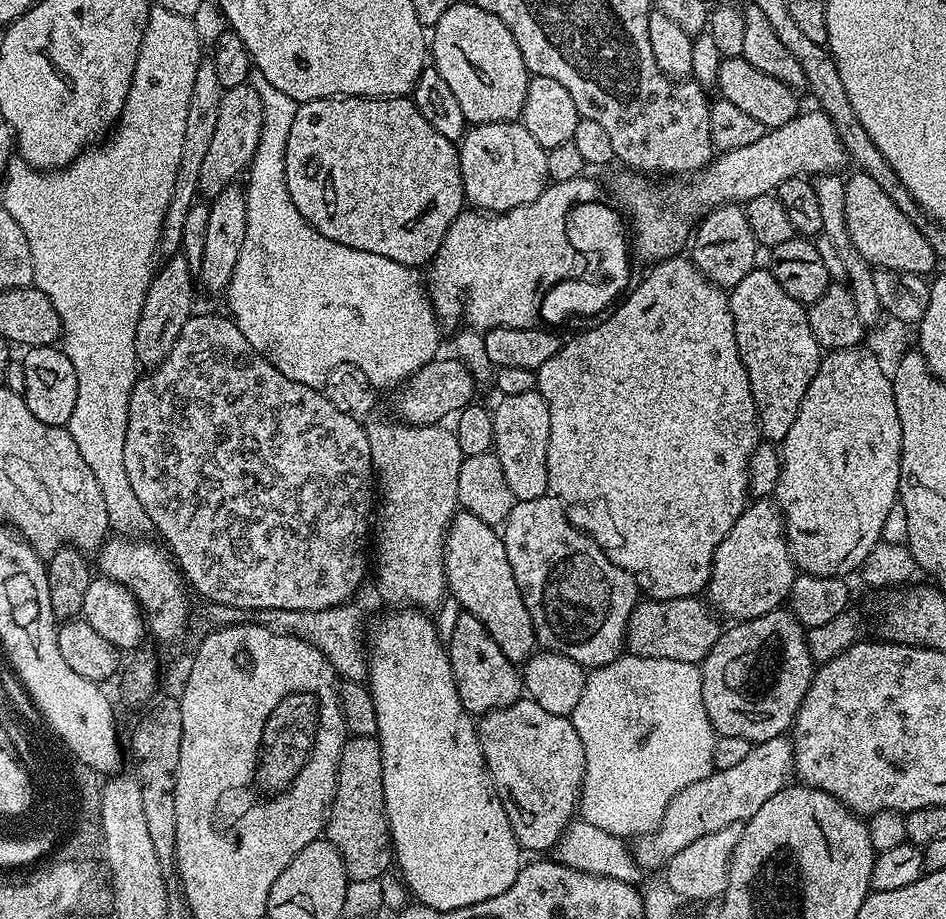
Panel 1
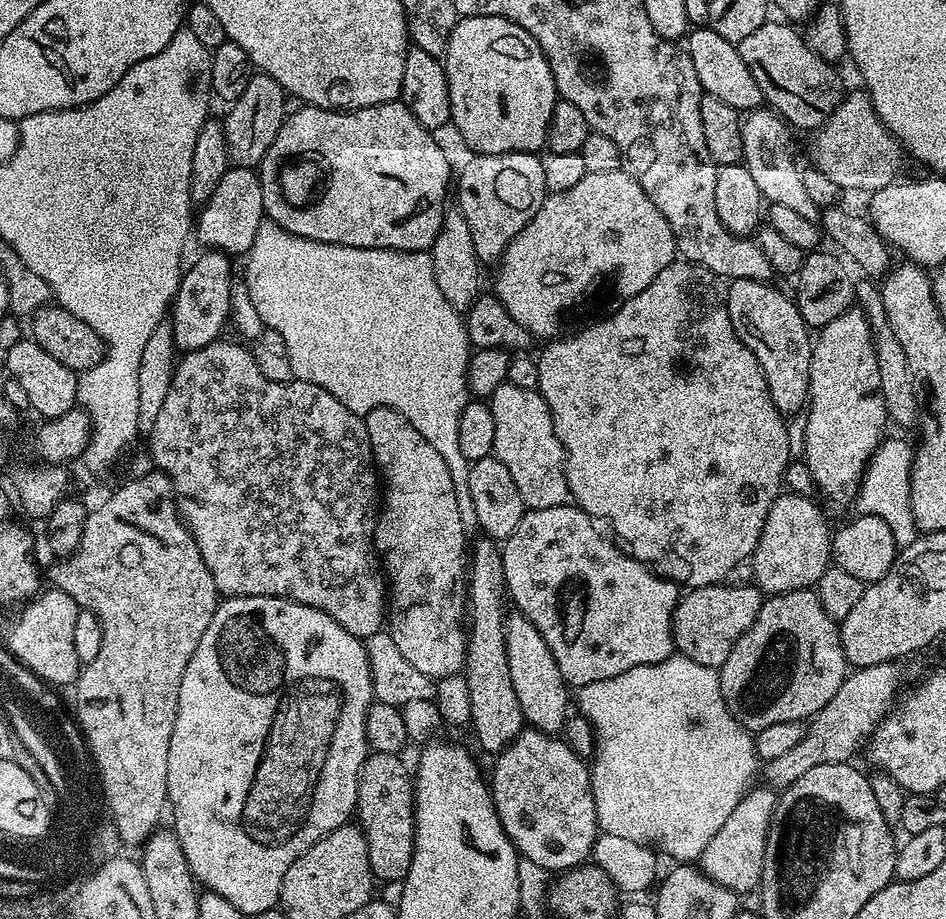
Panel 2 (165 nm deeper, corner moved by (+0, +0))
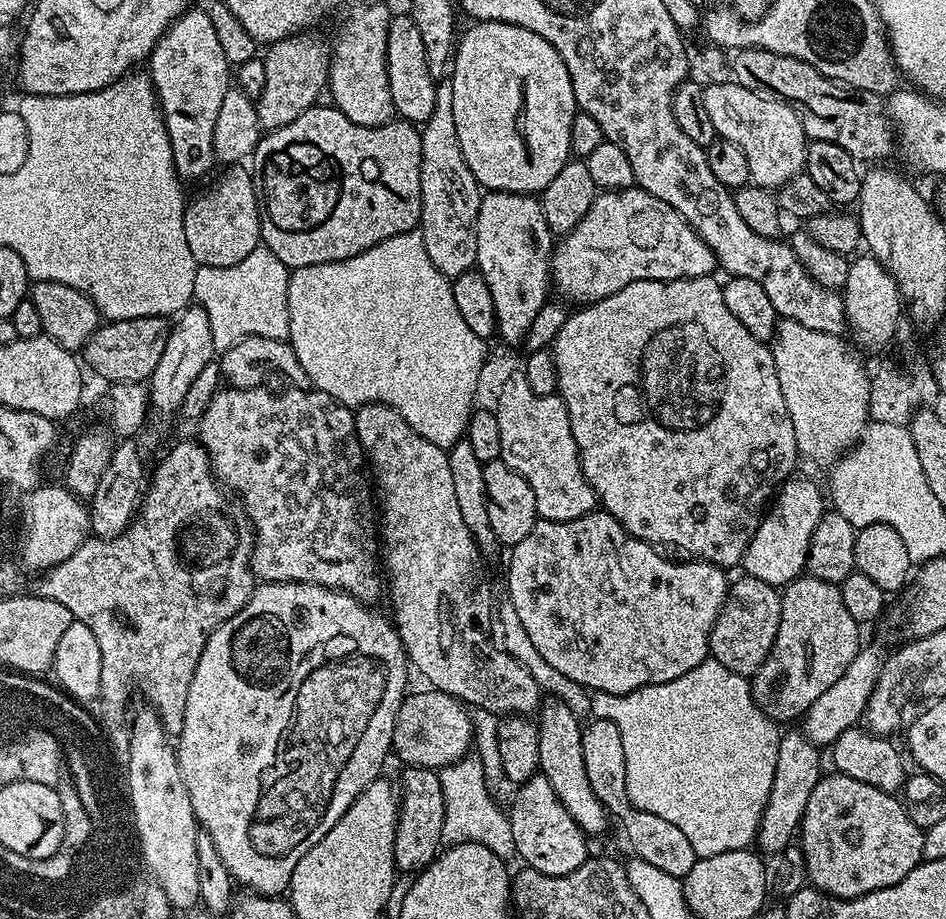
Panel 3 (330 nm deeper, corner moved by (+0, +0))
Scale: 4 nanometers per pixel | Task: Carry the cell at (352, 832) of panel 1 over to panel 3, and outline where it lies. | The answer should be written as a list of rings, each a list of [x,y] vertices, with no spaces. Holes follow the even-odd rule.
[[[405,767],[404,789],[398,792],[400,812],[396,816],[394,834],[394,862],[401,873],[419,874],[436,859],[442,848],[444,820],[443,790],[439,771],[430,768]]]

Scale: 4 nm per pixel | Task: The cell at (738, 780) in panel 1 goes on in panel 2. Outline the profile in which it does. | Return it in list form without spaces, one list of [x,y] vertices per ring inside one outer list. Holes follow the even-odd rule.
[[[893,662],[849,671],[838,694],[834,694],[834,698],[830,698],[830,702],[822,706],[820,713],[812,717],[802,742],[798,742],[798,746],[793,746],[786,754],[763,765],[762,776],[764,772],[765,778],[769,780],[765,781],[783,790],[798,782],[798,778],[802,778],[802,774],[806,774],[806,770],[813,766],[849,763],[853,759],[852,755],[859,748],[861,751],[862,745],[897,703],[898,693],[901,691],[900,667],[899,663]]]

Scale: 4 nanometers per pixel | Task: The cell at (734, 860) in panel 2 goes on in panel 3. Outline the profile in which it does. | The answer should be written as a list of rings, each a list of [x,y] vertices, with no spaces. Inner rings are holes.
[[[785,731],[781,735],[770,798],[762,810],[760,826],[756,830],[755,843],[760,844],[759,851],[761,853],[780,854],[793,843],[800,826],[800,819],[806,808],[806,802],[810,798],[810,790],[814,790],[814,786],[820,781],[822,775],[820,752],[821,749],[817,745],[811,744],[804,737],[803,731]]]

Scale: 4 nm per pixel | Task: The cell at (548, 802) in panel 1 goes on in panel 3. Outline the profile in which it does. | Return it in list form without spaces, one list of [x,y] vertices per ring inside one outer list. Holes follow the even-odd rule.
[[[539,774],[529,778],[515,789],[516,797],[512,800],[512,810],[507,813],[510,826],[513,827],[515,855],[524,859],[529,868],[542,874],[561,876],[570,874],[570,870],[578,870],[584,860],[589,859],[589,837],[570,818],[566,806],[554,794],[554,786],[546,782]]]

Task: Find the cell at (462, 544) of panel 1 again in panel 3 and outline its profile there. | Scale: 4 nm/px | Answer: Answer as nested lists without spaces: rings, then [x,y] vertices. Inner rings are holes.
[[[545,699],[538,709],[538,769],[539,775],[554,786],[554,794],[566,806],[570,818],[578,822],[585,836],[595,838],[610,822],[610,815],[602,802],[594,794],[590,781],[586,778],[586,769],[582,759],[582,724],[576,721],[572,708],[560,700]]]

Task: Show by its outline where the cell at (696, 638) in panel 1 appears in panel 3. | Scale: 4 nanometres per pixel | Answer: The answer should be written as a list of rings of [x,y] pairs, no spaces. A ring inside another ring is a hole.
[[[747,574],[741,577],[741,580],[731,581],[728,597],[724,599],[710,630],[708,651],[711,659],[722,662],[726,670],[734,670],[734,674],[750,678],[762,666],[778,634],[781,593],[756,577]]]

